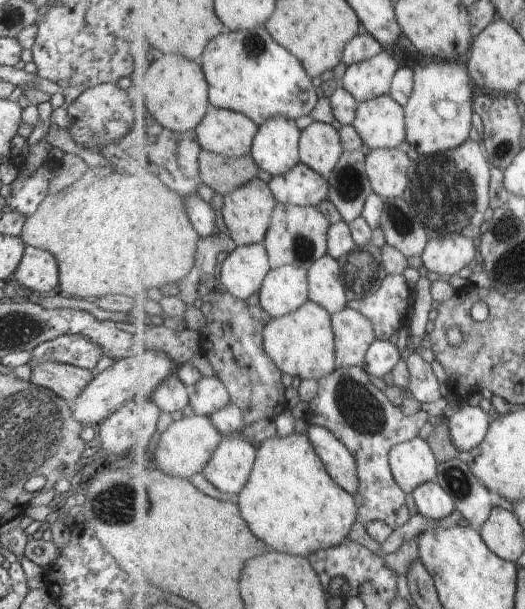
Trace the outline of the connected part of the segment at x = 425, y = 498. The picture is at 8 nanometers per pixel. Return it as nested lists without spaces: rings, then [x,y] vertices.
[[[437,480],[423,483],[416,488],[413,496],[419,512],[426,514],[430,519],[441,521],[458,510],[453,494]]]

